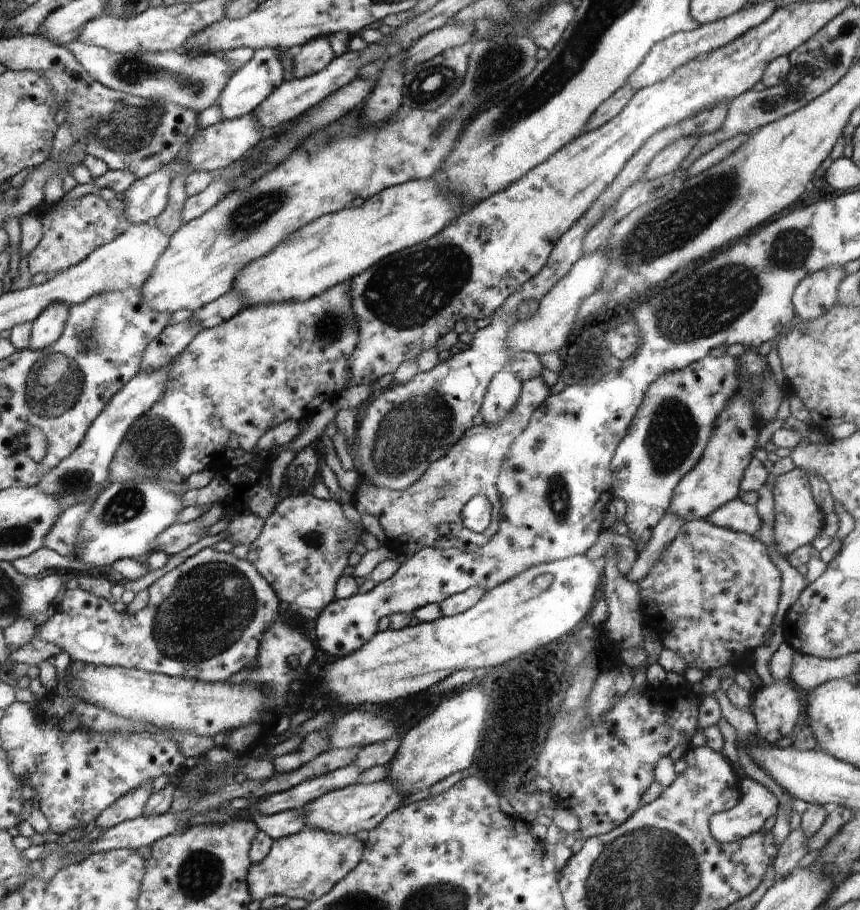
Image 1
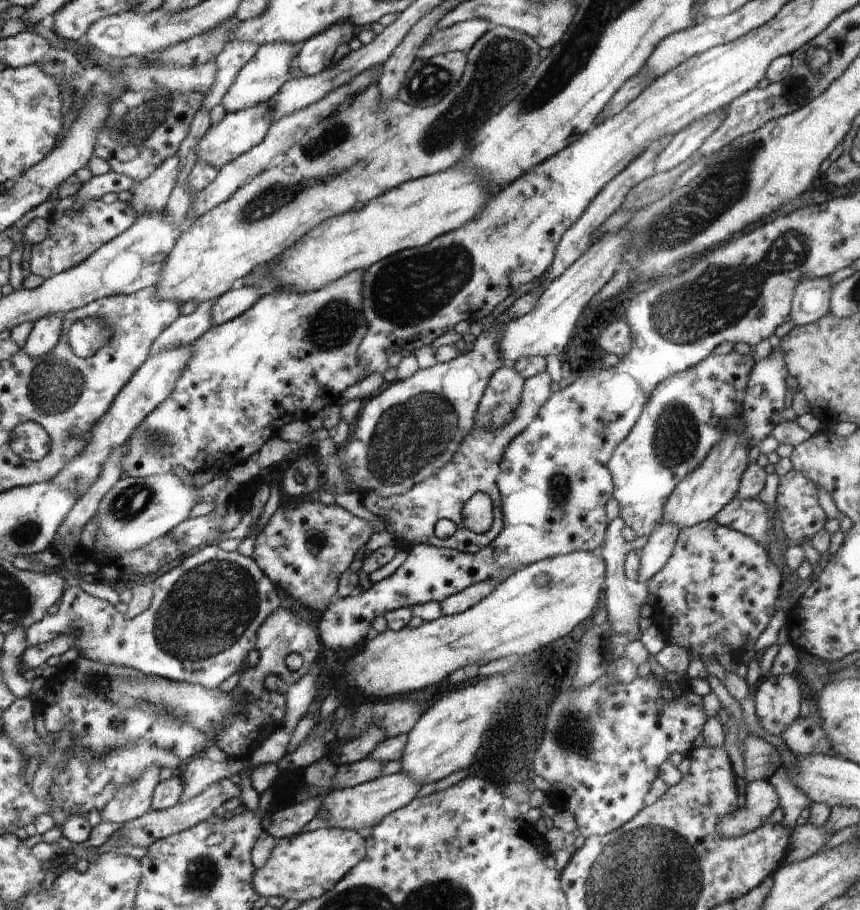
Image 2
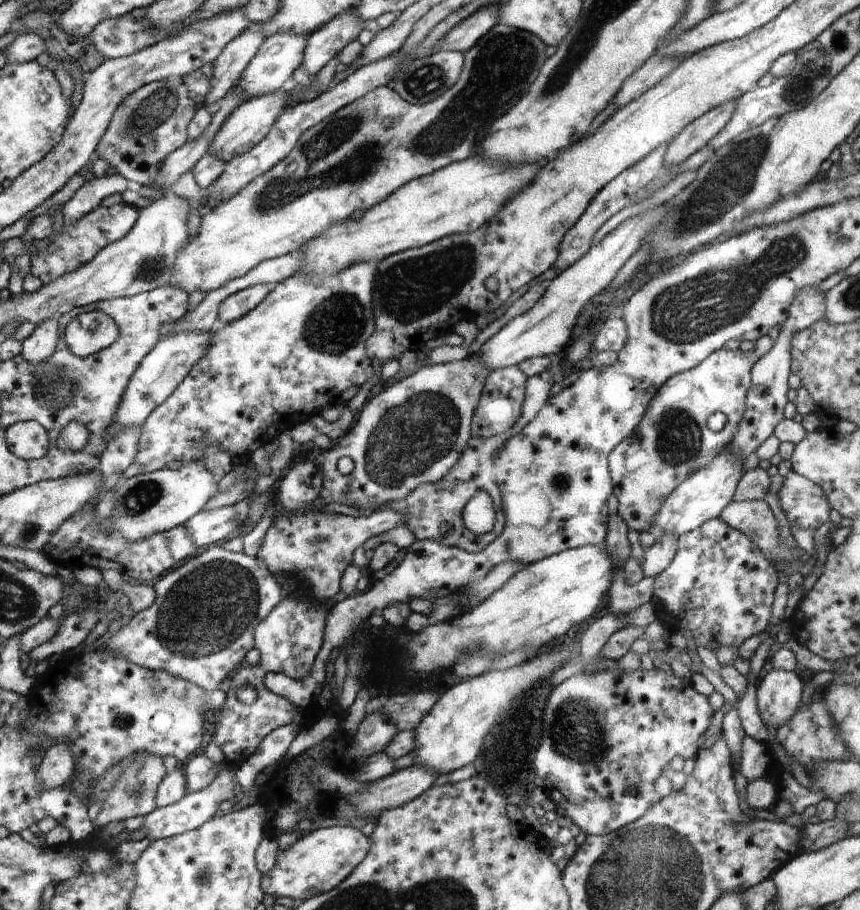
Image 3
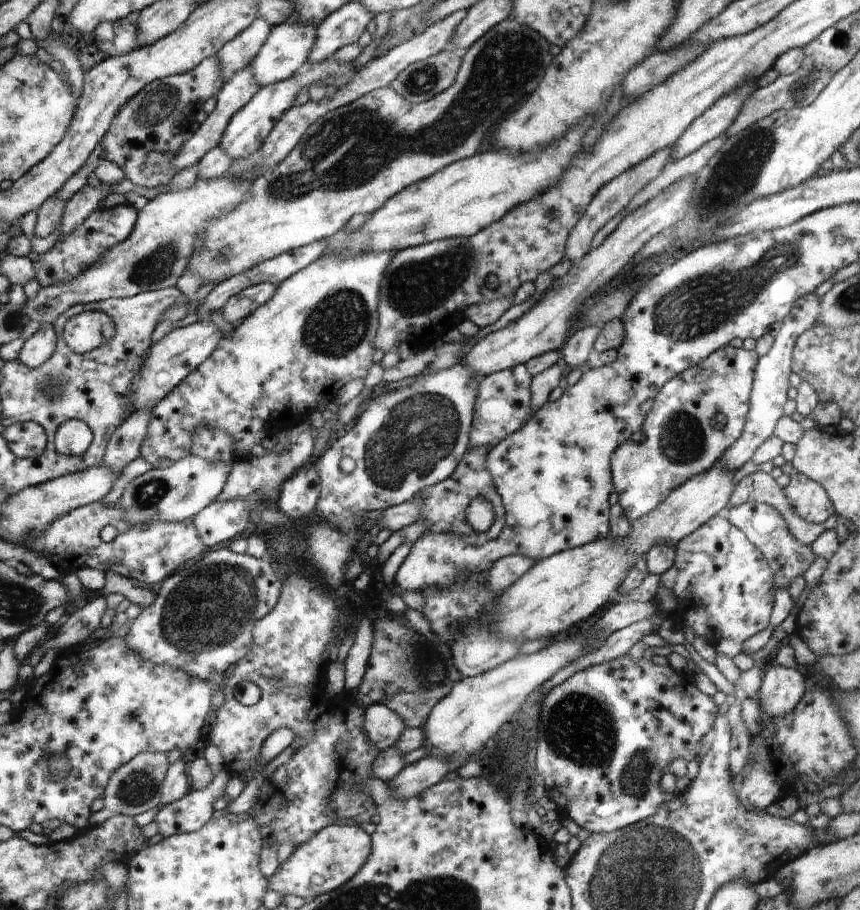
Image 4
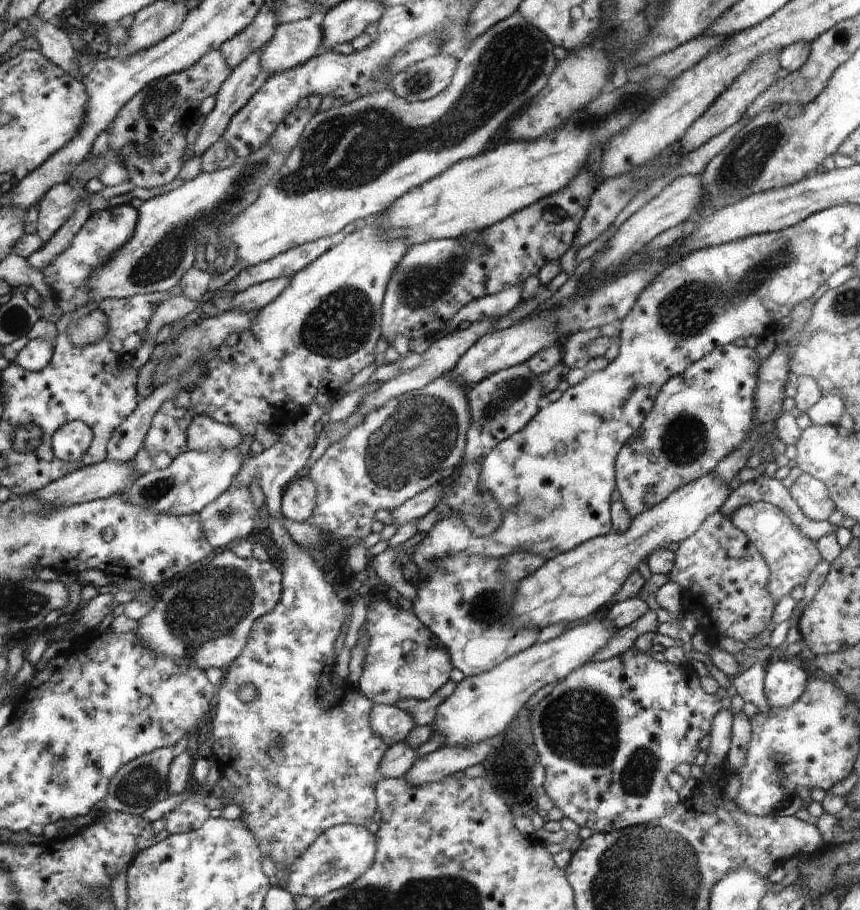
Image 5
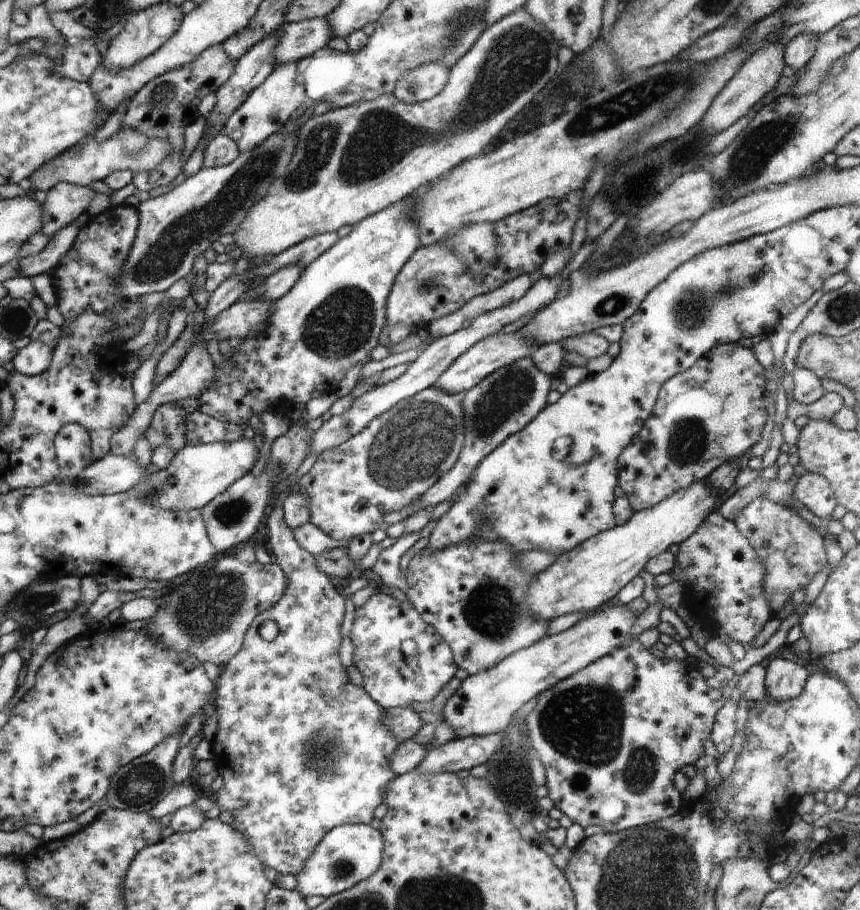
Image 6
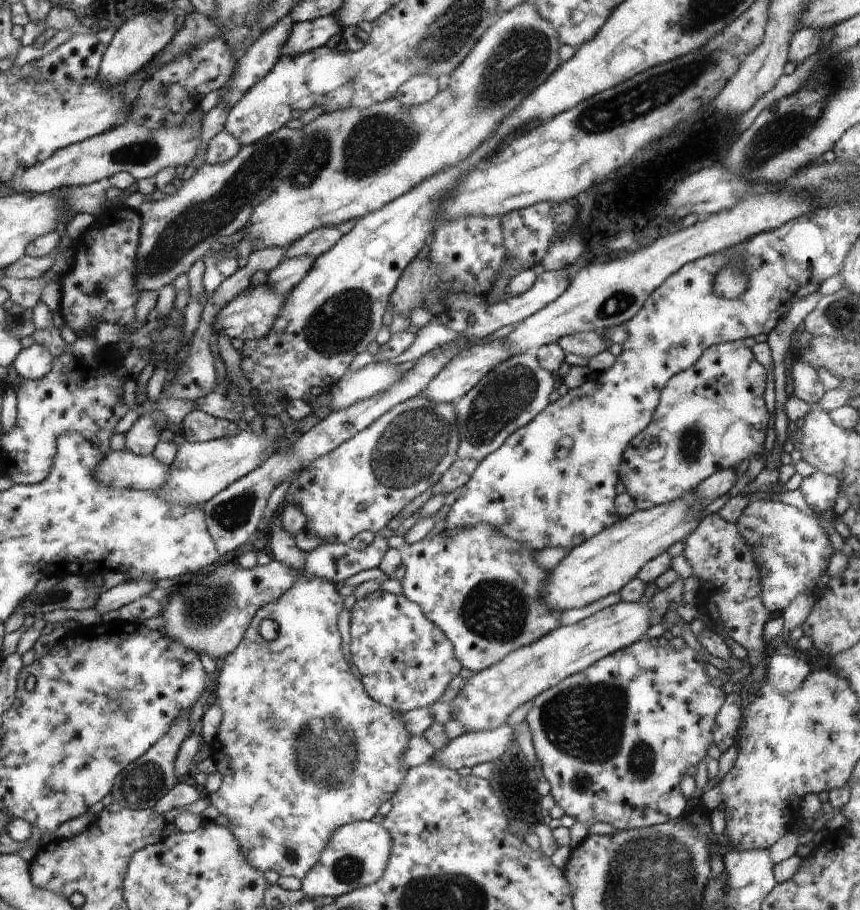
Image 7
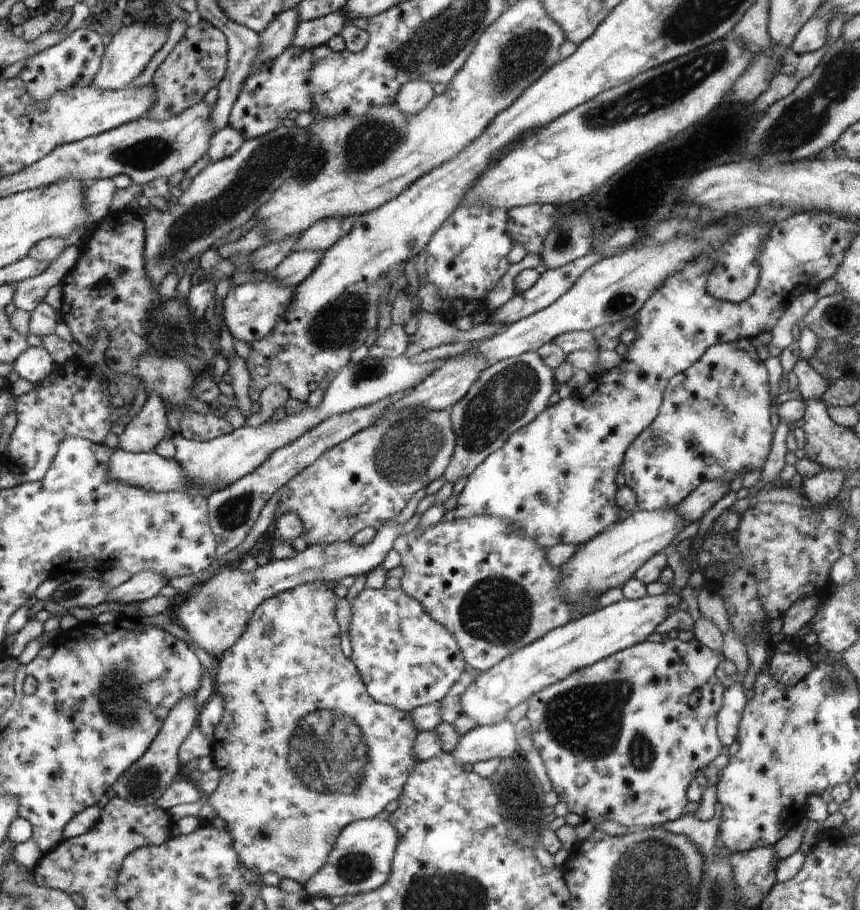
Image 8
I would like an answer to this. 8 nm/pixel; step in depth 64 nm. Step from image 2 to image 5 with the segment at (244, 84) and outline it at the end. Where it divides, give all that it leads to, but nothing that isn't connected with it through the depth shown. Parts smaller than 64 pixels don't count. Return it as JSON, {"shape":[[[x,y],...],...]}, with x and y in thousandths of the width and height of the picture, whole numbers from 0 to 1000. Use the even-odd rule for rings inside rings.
{"shape":[[[369,13],[358,20],[326,25],[321,30],[302,59],[302,75],[309,79],[310,86],[340,77],[367,62],[377,42],[377,19],[377,14]]]}

